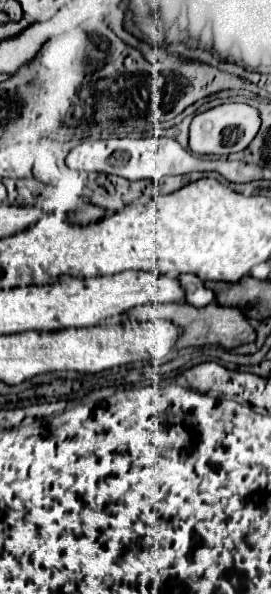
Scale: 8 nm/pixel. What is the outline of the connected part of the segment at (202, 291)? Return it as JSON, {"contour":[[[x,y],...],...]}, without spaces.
{"contour":[[[180,274],[178,282],[180,282],[182,290],[184,290],[184,302],[200,308],[200,306],[206,306],[206,304],[210,304],[214,300],[214,292],[204,288],[200,278],[196,278],[192,274]]]}

